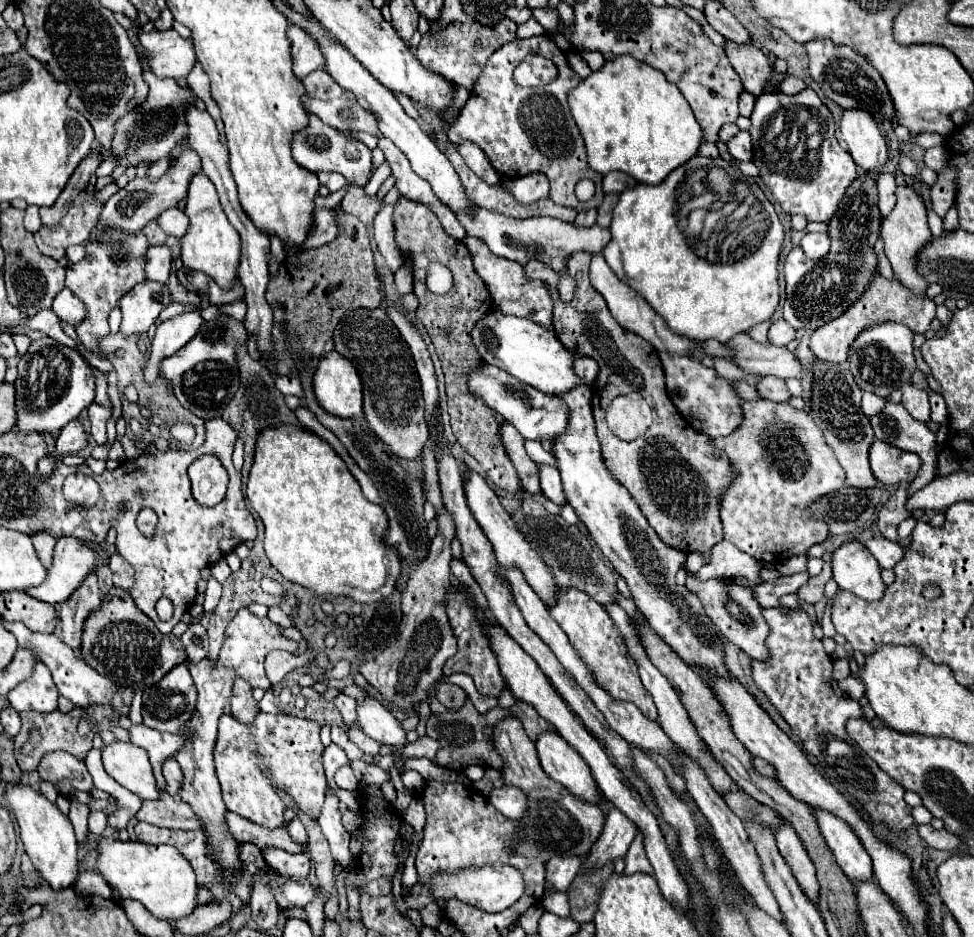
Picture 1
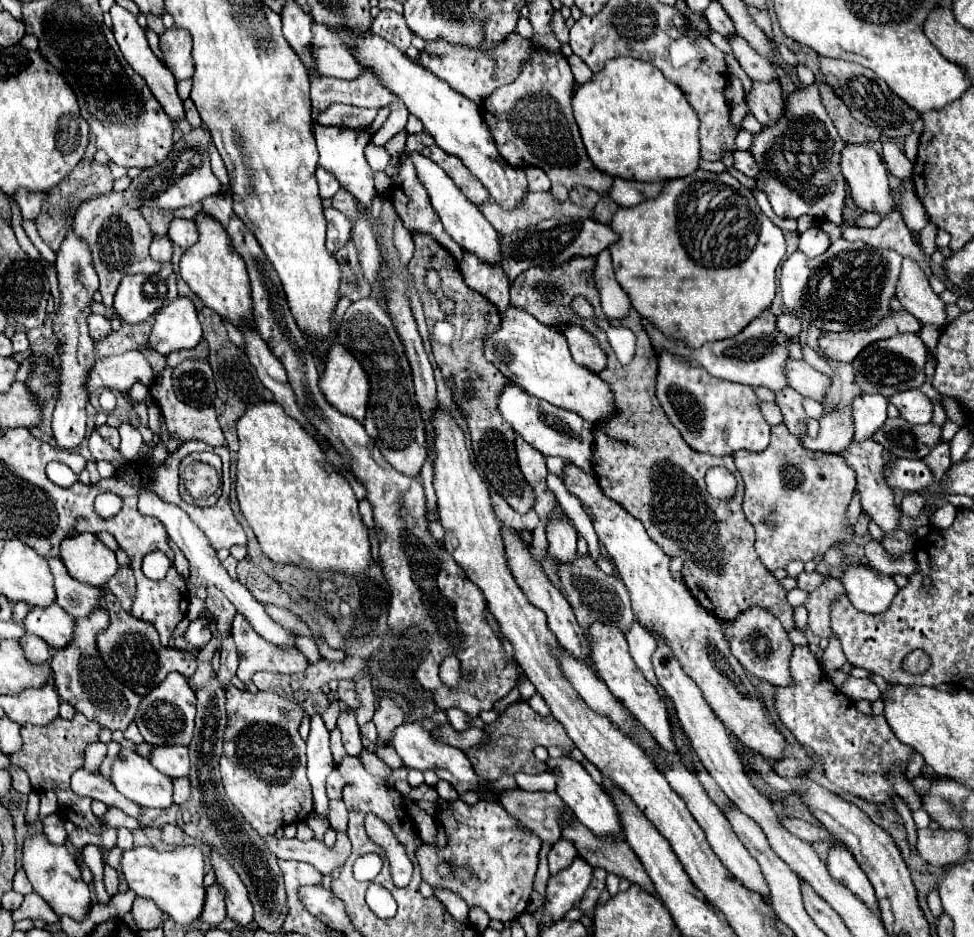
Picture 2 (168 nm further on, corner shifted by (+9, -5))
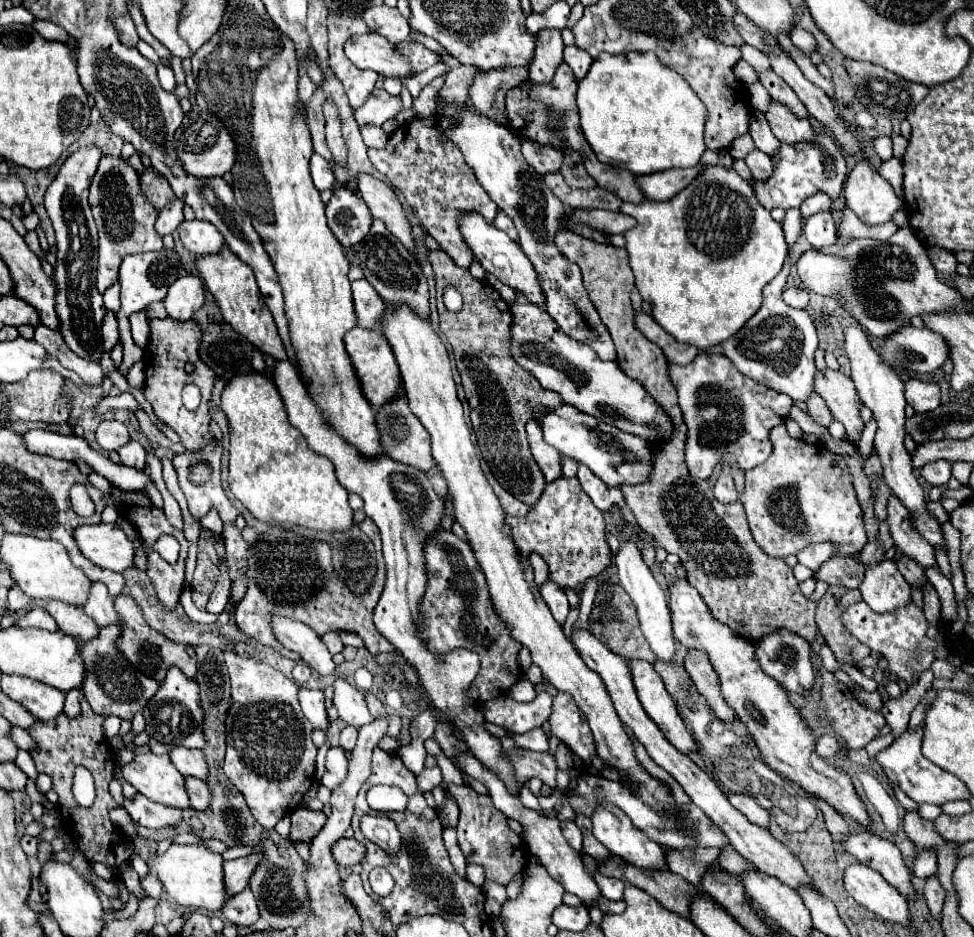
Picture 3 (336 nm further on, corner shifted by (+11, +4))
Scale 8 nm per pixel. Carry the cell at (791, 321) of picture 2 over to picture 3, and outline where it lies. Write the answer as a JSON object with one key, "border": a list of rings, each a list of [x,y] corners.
{"border":[[[785,289],[785,291],[783,291],[783,301],[785,301],[789,307],[805,309],[805,307],[809,305],[809,293],[807,293],[807,291],[801,291],[801,289]]]}

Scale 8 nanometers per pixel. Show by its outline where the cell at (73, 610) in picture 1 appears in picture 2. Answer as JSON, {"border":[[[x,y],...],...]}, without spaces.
{"border":[[[97,612],[97,616],[85,616],[85,620],[77,620],[71,648],[63,648],[61,652],[53,654],[51,666],[55,670],[55,686],[59,696],[65,702],[69,702],[77,712],[85,714],[89,720],[95,720],[103,728],[115,732],[115,730],[127,730],[127,726],[135,720],[141,696],[135,694],[125,684],[121,684],[117,678],[111,678],[105,664],[97,660],[99,650],[95,638],[107,626],[109,626],[107,612]]]}

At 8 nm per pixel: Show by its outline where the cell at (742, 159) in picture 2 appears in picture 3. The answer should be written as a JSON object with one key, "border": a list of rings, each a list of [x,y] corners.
{"border":[[[753,149],[751,153],[747,153],[745,163],[751,169],[751,175],[753,175],[755,181],[767,179],[771,175],[771,171],[773,171],[771,159],[767,155],[763,155],[763,151],[759,151],[759,149]]]}

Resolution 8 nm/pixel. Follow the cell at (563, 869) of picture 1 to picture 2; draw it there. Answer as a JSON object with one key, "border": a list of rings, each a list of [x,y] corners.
{"border":[[[565,838],[557,840],[553,844],[553,848],[549,850],[549,868],[551,868],[551,872],[557,872],[557,870],[569,866],[577,856],[579,856],[579,852],[577,852],[577,848],[571,840],[565,840]]]}

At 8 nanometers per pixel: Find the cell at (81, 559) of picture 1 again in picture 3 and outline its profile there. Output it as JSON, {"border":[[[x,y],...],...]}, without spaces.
{"border":[[[117,523],[79,525],[73,537],[79,551],[101,569],[121,573],[133,565],[133,543],[125,537]]]}

